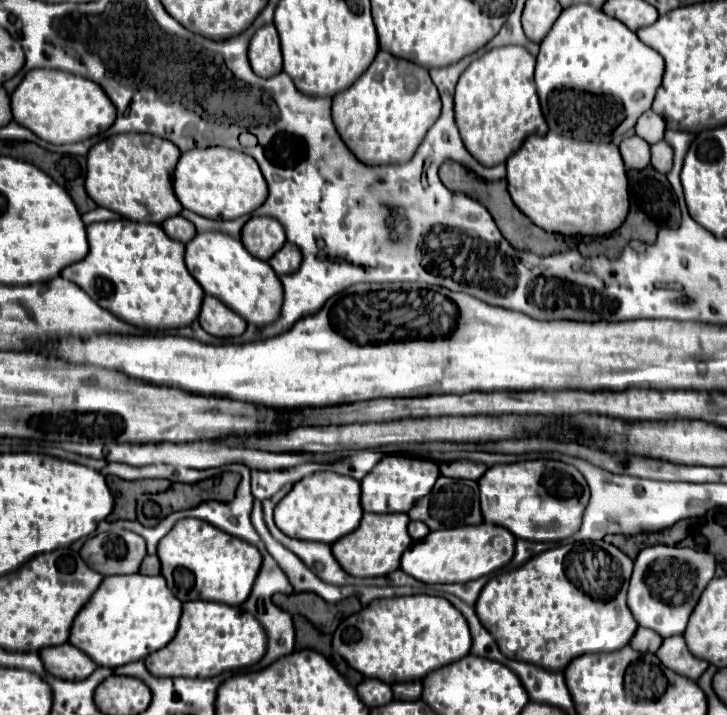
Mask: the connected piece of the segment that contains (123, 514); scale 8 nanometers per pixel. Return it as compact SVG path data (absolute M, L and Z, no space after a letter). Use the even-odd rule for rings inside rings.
M106 476L106 482L114 496L114 514L110 514L108 520L126 520L126 518L136 520L136 498L144 492L164 492L172 484L168 480L126 482L116 476Z

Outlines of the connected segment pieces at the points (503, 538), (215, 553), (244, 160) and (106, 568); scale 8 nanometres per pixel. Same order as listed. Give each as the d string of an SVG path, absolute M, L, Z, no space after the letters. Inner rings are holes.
M476 524L476 526L458 526L450 530L430 532L424 540L414 542L402 554L402 570L412 578L426 584L454 584L470 582L480 576L486 576L502 566L506 566L514 556L514 534L496 524Z
M184 518L180 520L170 534L166 534L158 544L158 558L162 564L162 576L168 582L168 588L182 600L212 600L212 602L224 602L230 606L240 606L258 576L262 556L256 546L230 536L222 532L220 528L202 522L198 518ZM186 570L194 576L194 580L188 584L184 580L178 580L176 572Z
M194 148L184 152L174 172L174 192L184 208L206 218L222 220L250 214L268 196L266 180L256 160L230 148Z
M116 528L110 534L96 534L86 540L80 556L96 572L110 574L136 574L146 556L146 542L142 536Z

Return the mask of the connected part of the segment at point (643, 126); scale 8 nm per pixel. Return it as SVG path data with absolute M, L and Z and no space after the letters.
M652 110L642 114L638 118L638 122L636 122L636 134L640 138L644 138L648 144L660 142L664 138L664 130L666 130L664 120L656 112L652 112Z

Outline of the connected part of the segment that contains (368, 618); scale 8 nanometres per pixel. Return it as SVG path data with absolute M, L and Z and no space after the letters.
M402 596L402 598L382 598L370 602L358 614L344 618L334 632L332 646L334 650L358 672L368 678L378 678L386 684L408 682L408 680L422 680L428 672L438 670L454 660L460 660L470 652L470 630L466 618L446 600L440 596Z

